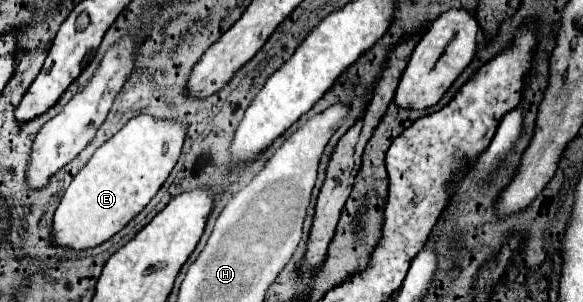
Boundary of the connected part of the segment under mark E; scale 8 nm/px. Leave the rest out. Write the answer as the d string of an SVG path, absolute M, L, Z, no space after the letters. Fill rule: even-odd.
M147 114L131 118L73 178L55 212L51 244L63 250L87 250L123 230L159 192L177 164L183 140L185 126L177 120L157 120Z

